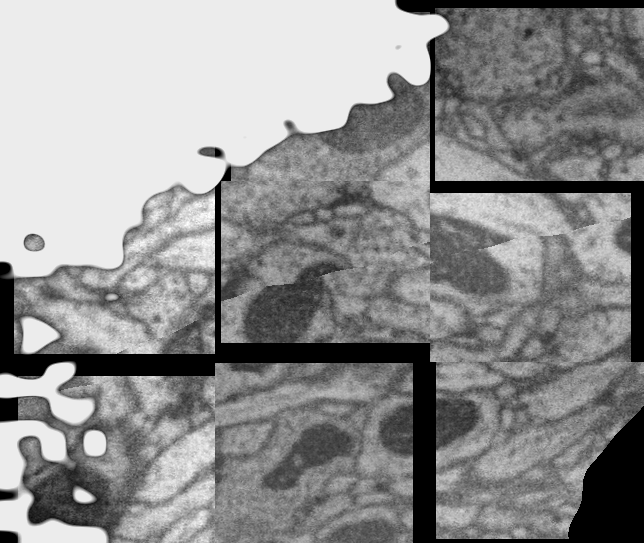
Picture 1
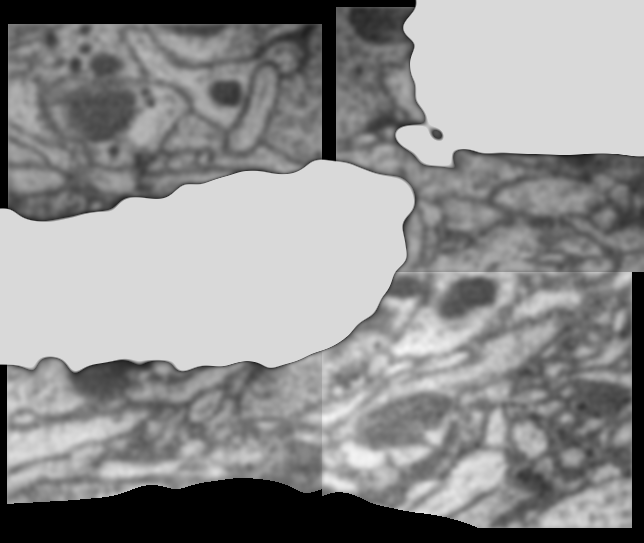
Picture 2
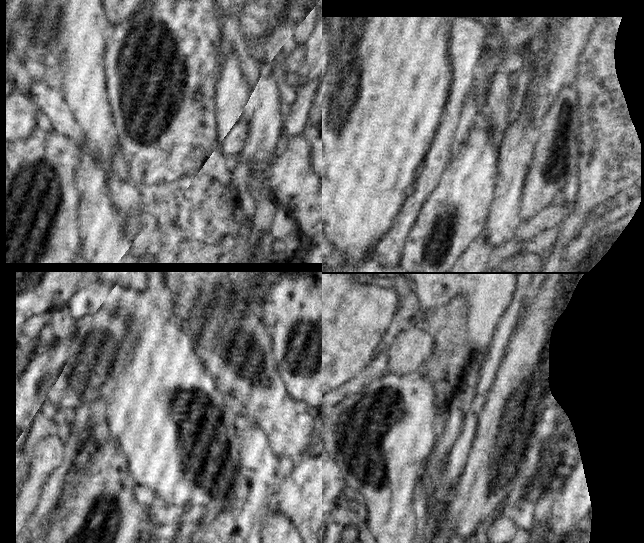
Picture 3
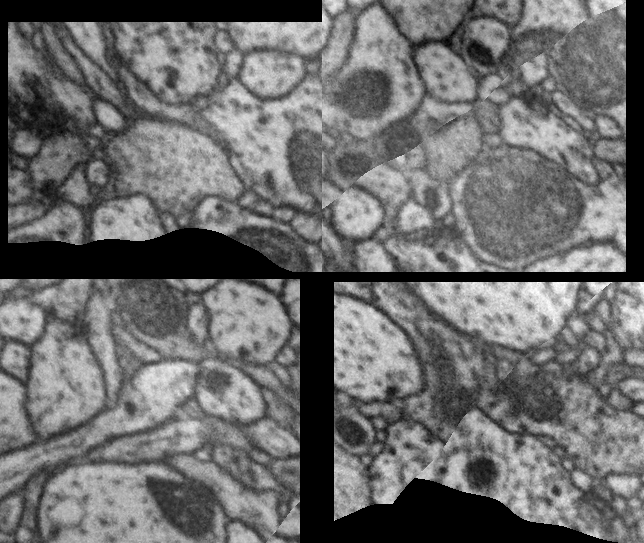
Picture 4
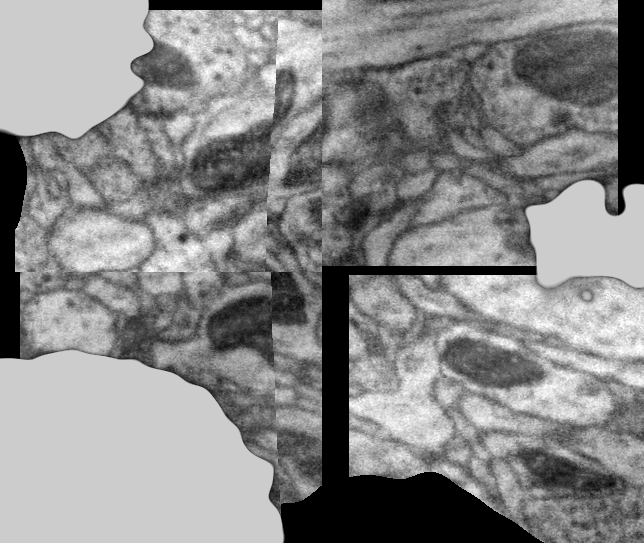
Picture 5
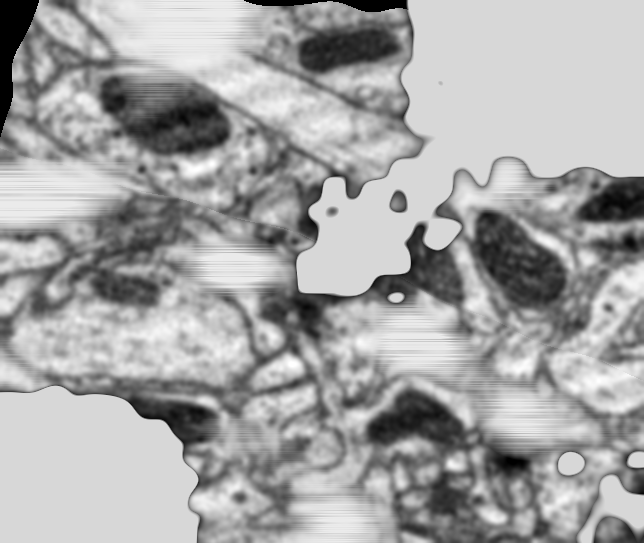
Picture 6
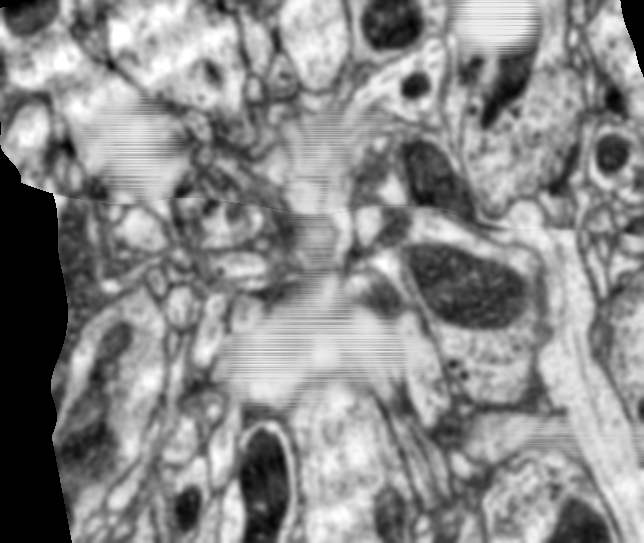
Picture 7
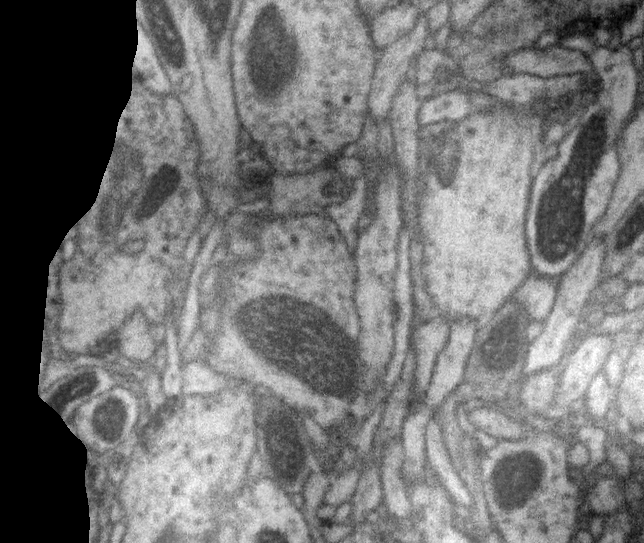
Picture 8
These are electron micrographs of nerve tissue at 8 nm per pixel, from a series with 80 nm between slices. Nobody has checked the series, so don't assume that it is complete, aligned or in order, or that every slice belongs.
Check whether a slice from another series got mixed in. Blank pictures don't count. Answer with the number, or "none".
4

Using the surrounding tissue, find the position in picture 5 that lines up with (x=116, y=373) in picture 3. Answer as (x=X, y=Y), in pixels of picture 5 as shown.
(x=300, y=28)

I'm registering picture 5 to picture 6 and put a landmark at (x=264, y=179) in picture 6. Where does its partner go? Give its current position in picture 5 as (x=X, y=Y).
(x=471, y=94)

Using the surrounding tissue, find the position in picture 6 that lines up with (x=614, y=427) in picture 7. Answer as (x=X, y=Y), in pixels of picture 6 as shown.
(x=294, y=92)

